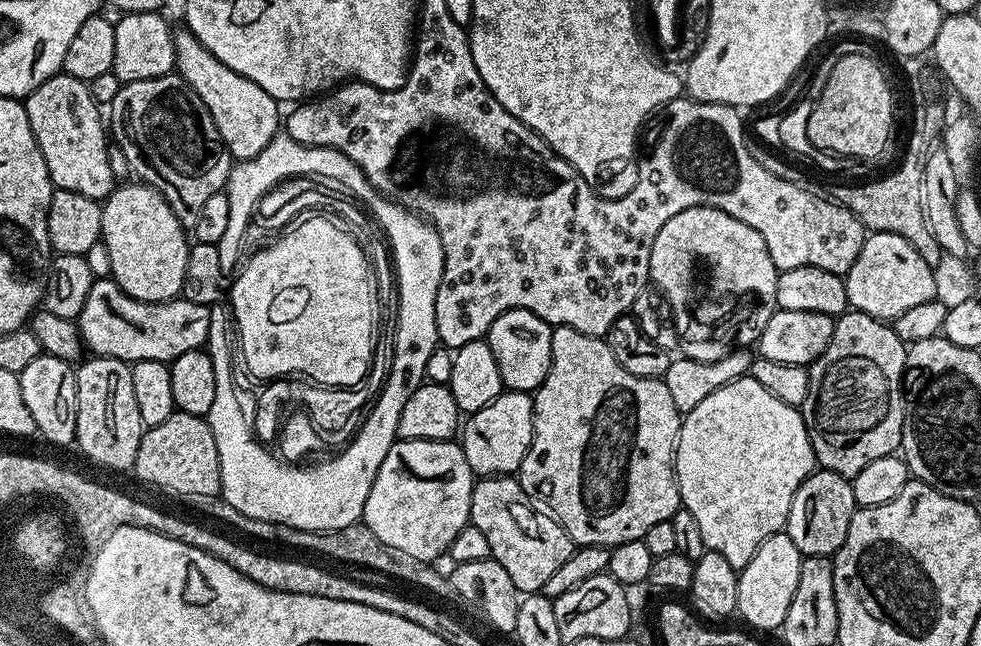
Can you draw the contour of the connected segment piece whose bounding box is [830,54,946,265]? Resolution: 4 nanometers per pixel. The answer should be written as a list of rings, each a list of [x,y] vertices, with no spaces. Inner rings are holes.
[[[925,54],[908,55],[902,64],[908,75],[908,88],[912,91],[912,133],[908,136],[904,161],[881,180],[872,180],[869,184],[840,184],[830,192],[830,196],[843,208],[849,208],[864,223],[869,233],[898,234],[906,238],[906,242],[910,242],[918,254],[922,254],[927,264],[936,265],[942,251],[934,234],[930,234],[930,226],[924,217],[922,182],[926,174],[926,158],[937,147],[944,129],[946,84],[935,63]]]

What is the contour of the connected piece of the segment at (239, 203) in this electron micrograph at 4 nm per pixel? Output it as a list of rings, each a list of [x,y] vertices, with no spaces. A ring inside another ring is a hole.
[[[278,134],[262,150],[262,154],[254,154],[254,158],[242,160],[232,165],[232,173],[228,176],[226,191],[230,202],[230,222],[226,226],[226,234],[222,234],[218,245],[220,261],[225,270],[232,270],[241,263],[240,243],[248,232],[248,223],[252,220],[252,211],[257,211],[258,205],[269,189],[283,183],[294,172],[325,172],[325,175],[336,176],[335,182],[345,184],[364,184],[366,190],[373,188],[372,184],[362,174],[362,170],[342,150],[334,150],[326,146],[314,146],[308,148],[302,142],[294,142],[286,134]],[[240,260],[240,261],[239,261]],[[237,263],[237,264],[236,264]],[[236,264],[236,265],[235,265]]]

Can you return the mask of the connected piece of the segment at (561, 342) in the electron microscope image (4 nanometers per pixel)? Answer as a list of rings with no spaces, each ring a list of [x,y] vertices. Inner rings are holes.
[[[553,327],[552,330],[552,361],[550,362],[550,370],[546,374],[546,378],[542,382],[542,386],[537,388],[532,401],[532,441],[528,447],[528,453],[524,455],[524,461],[520,463],[518,479],[522,490],[526,494],[526,498],[541,512],[546,514],[554,522],[558,522],[562,526],[562,530],[566,530],[566,534],[571,538],[573,545],[576,546],[598,546],[599,548],[614,549],[622,542],[634,542],[635,540],[643,540],[646,530],[650,530],[650,526],[654,526],[657,522],[666,522],[671,520],[672,515],[682,507],[680,503],[680,491],[676,485],[676,469],[674,467],[674,457],[676,454],[676,440],[680,436],[680,422],[682,413],[674,406],[674,398],[670,398],[670,390],[666,390],[663,379],[651,376],[650,378],[638,378],[638,374],[630,374],[630,370],[622,370],[622,366],[618,366],[618,358],[614,358],[614,354],[610,350],[607,339],[599,336],[591,336],[590,334],[582,334],[573,328]]]

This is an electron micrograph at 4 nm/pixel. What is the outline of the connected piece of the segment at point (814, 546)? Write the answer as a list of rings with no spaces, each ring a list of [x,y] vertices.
[[[813,471],[811,476],[804,479],[802,486],[798,486],[794,502],[790,502],[790,514],[786,525],[790,542],[798,546],[801,557],[835,557],[842,542],[846,542],[846,530],[850,530],[850,518],[857,507],[849,477],[839,476],[837,472]]]

